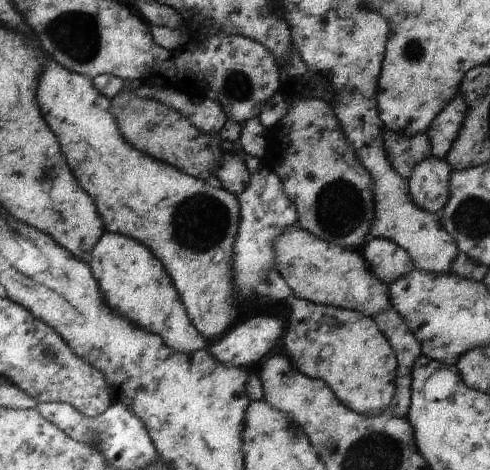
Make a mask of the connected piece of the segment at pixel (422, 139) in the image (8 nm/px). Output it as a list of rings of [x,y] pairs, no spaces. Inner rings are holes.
[[[388,129],[381,135],[392,168],[402,178],[410,179],[417,164],[432,156],[432,147],[426,133],[407,137],[404,133]]]

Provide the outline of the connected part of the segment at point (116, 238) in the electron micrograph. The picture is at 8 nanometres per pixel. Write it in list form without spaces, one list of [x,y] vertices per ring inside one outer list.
[[[105,231],[89,255],[91,259],[87,265],[101,288],[104,300],[115,314],[120,313],[135,325],[161,336],[163,343],[176,352],[191,353],[209,346],[190,322],[164,265],[146,245],[129,236]]]

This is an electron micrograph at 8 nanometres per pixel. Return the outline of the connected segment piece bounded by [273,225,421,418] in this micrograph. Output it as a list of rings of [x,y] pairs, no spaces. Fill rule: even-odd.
[[[292,225],[274,238],[273,249],[275,270],[286,280],[294,296],[317,305],[352,309],[374,320],[397,358],[396,394],[394,393],[394,400],[387,411],[398,418],[408,417],[411,405],[410,396],[412,396],[410,376],[413,375],[414,361],[421,355],[421,346],[407,327],[406,321],[392,306],[387,284],[384,284],[370,270],[359,250],[327,243],[298,225]]]

